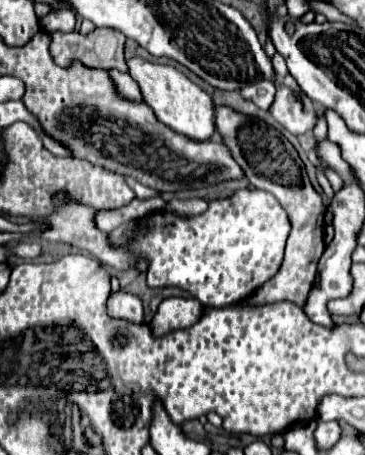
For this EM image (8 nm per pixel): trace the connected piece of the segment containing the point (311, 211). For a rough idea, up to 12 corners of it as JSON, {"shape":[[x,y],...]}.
{"shape":[[216,106],[216,130],[292,230],[246,302],[304,306],[326,212],[298,152],[260,118]]}

